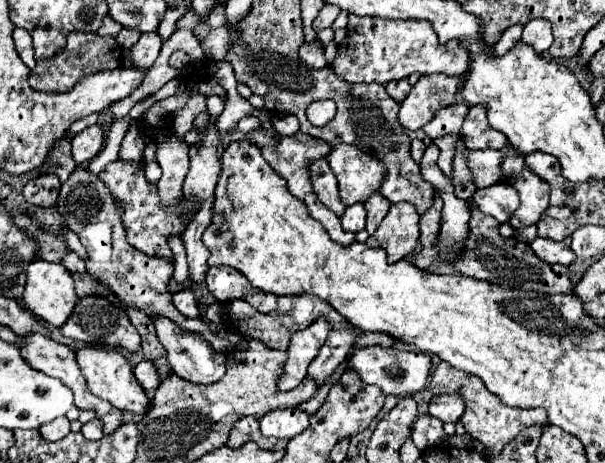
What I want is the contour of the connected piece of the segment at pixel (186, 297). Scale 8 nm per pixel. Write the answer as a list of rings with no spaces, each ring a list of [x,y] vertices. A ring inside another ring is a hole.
[[[184,289],[180,293],[174,295],[174,307],[188,319],[198,319],[200,317],[200,309],[198,309],[198,303],[192,295],[192,291]]]

